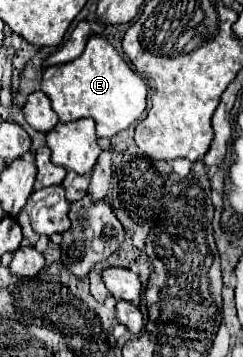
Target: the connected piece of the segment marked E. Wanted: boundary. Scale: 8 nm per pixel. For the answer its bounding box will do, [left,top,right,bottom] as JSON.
[40,34,148,138]

